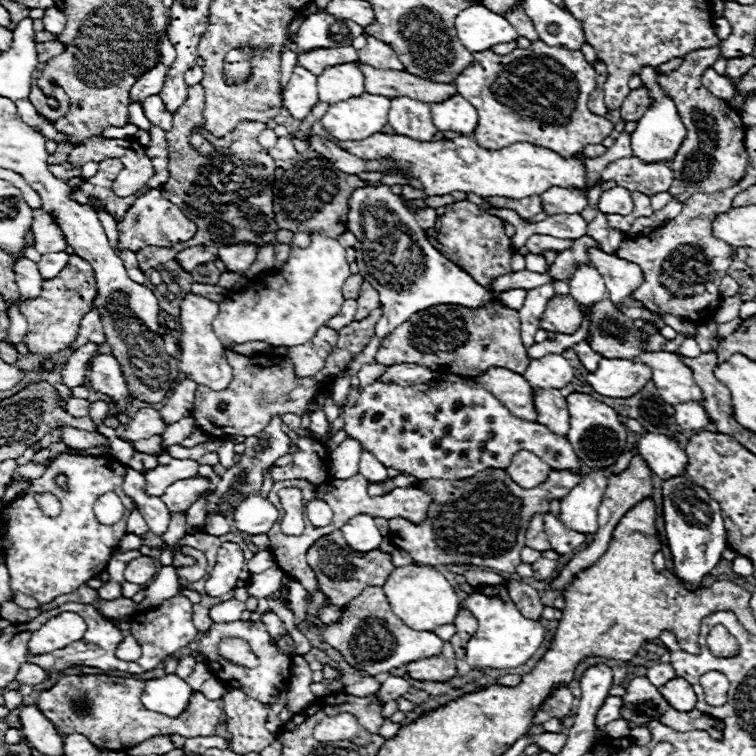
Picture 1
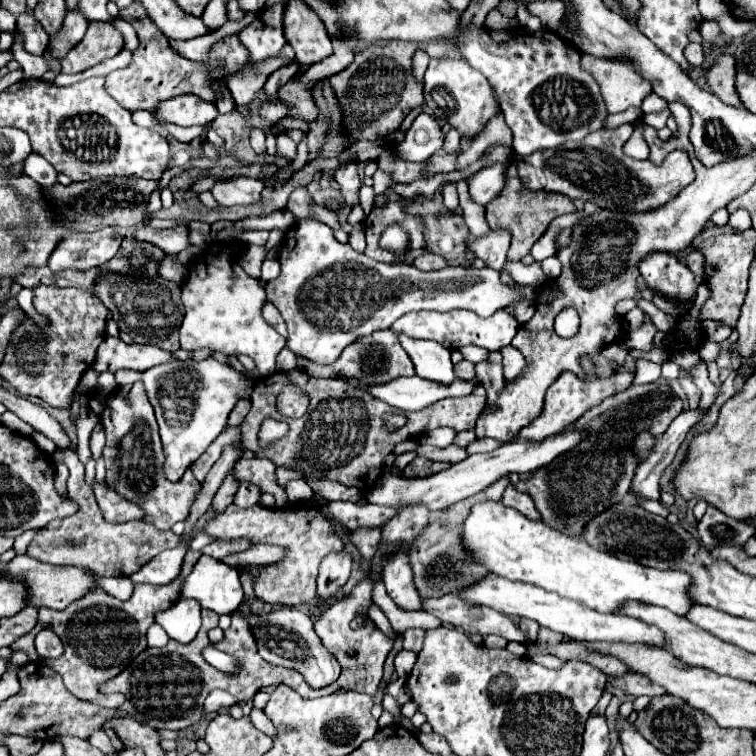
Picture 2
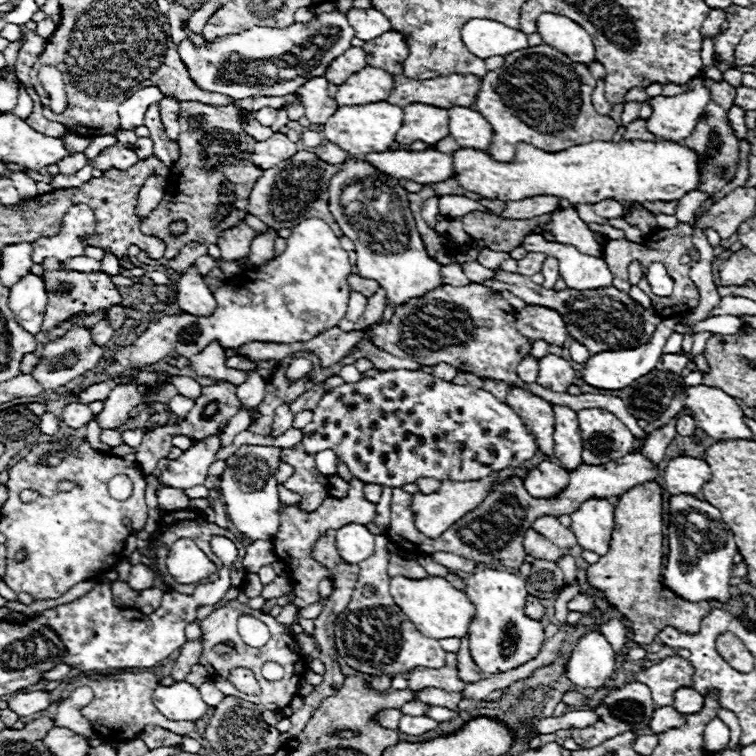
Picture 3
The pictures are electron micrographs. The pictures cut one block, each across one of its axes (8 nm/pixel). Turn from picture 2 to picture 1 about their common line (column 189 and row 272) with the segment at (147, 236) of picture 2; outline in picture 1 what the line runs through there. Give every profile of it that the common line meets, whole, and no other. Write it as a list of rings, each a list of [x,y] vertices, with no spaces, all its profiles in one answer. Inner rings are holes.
[[[252,244],[224,246],[224,248],[218,248],[218,256],[226,264],[228,272],[246,274],[250,264],[256,260],[256,246],[252,246]]]

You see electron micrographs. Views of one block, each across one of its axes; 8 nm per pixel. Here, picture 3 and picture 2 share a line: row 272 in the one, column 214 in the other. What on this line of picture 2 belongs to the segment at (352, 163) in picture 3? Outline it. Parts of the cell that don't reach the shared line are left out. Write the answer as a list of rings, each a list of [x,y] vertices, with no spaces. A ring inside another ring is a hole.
[[[208,358],[202,362],[174,360],[172,364],[160,364],[156,368],[150,368],[148,372],[142,372],[140,378],[156,410],[164,446],[164,476],[172,482],[178,482],[182,474],[226,428],[228,414],[238,402],[240,388],[254,384],[232,366],[222,364],[216,358]]]

